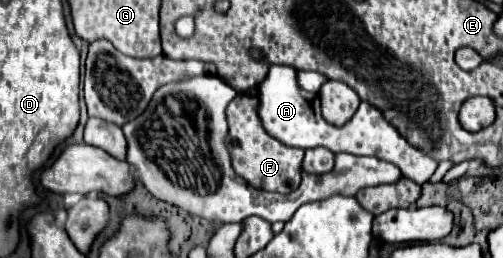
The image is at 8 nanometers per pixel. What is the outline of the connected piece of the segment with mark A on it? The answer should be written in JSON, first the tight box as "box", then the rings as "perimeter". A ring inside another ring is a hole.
{"box":[258,65,438,185],"perimeter":[[[270,65],[268,77],[258,85],[258,101],[260,101],[258,117],[264,131],[288,147],[300,147],[300,149],[326,147],[332,153],[344,151],[354,155],[372,155],[388,163],[394,163],[404,177],[410,177],[420,185],[430,179],[430,175],[438,165],[434,159],[426,157],[420,149],[412,149],[412,145],[404,137],[400,137],[400,133],[392,125],[388,125],[382,113],[378,113],[378,109],[374,109],[366,101],[360,103],[356,115],[344,127],[334,127],[326,123],[324,117],[320,115],[318,95],[298,89],[296,71],[290,67]]]}

